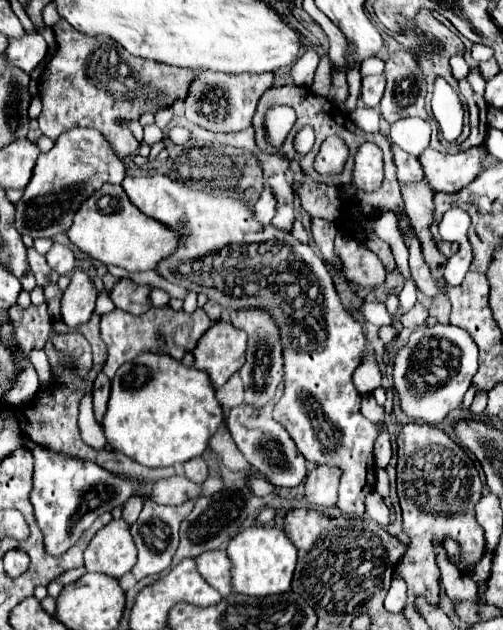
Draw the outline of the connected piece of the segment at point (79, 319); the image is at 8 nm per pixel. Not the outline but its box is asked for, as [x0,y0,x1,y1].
[60,270,98,326]

